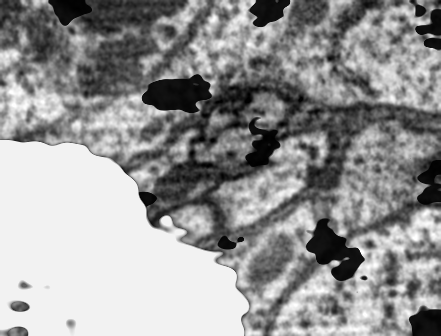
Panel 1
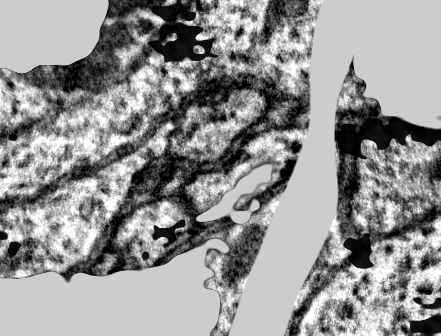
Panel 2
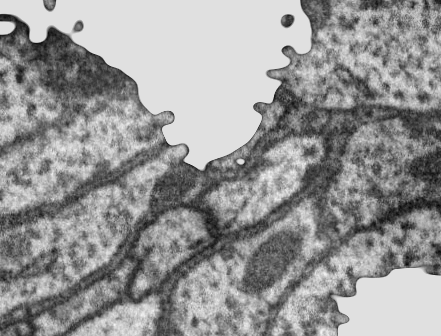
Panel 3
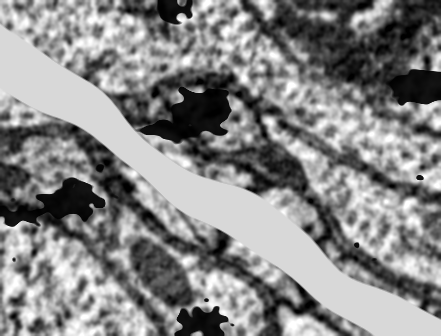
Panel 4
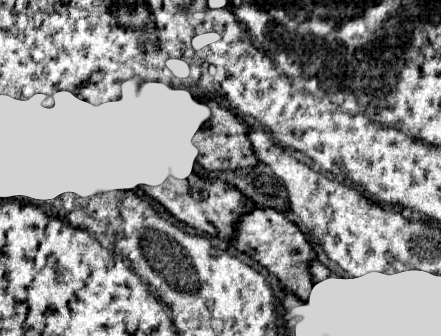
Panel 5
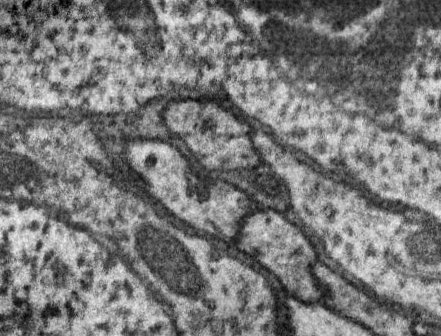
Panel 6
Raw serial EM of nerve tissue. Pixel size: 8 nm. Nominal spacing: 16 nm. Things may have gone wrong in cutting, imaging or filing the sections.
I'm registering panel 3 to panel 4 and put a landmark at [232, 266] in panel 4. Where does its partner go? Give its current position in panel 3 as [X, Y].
[199, 253]

